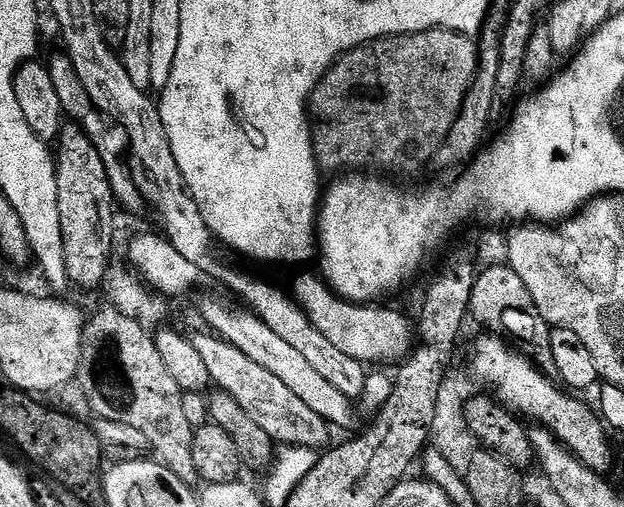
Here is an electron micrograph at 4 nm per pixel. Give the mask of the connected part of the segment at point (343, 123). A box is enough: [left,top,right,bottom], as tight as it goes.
[309,27,478,177]

